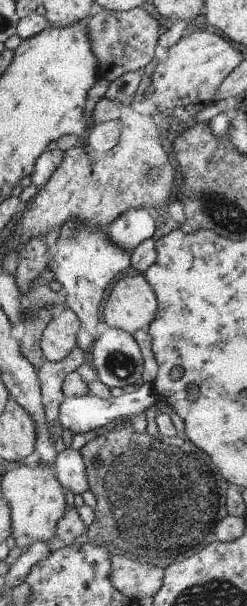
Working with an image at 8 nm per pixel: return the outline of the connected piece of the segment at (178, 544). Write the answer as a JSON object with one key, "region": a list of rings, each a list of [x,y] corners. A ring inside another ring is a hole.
{"region":[[[123,423],[113,431],[89,439],[77,453],[87,465],[87,485],[95,497],[95,515],[83,535],[83,541],[91,545],[105,545],[111,553],[123,551],[147,563],[155,563],[163,569],[167,567],[167,563],[191,555],[193,549],[197,551],[197,547],[203,545],[205,535],[213,531],[213,525],[221,517],[227,517],[223,505],[223,491],[217,489],[217,485],[221,485],[221,479],[217,481],[213,477],[215,471],[205,453],[193,455],[181,451],[181,447],[161,445],[147,433],[137,435],[129,423]],[[91,457],[101,459],[99,469],[89,467]]]}

